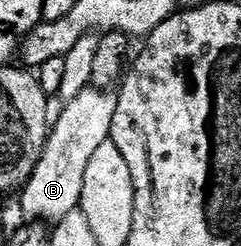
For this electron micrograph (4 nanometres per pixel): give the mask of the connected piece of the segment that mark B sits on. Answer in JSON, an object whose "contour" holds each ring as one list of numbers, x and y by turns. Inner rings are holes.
{"contour":[[94,34,82,37,62,60,58,92,64,101,73,102,61,112,57,122,55,119,42,156,30,180,22,187,19,197,21,196,20,206,24,209,25,219,55,224,63,220,71,210,77,209,86,167,94,157,94,152,98,152,98,148,102,148,102,144,112,137,112,125,118,118,117,95,107,90,88,88,92,81,90,71,98,42,99,37]]}

